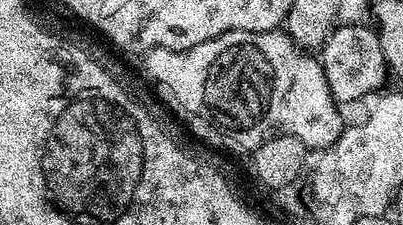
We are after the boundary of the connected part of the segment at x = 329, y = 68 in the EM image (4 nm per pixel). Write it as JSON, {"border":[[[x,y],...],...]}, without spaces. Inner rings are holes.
{"border":[[[345,23],[334,26],[325,40],[325,46],[320,48],[319,62],[325,71],[327,85],[331,89],[338,104],[353,103],[372,91],[380,92],[387,76],[387,64],[383,55],[381,38],[372,26],[364,27],[361,23]]]}

